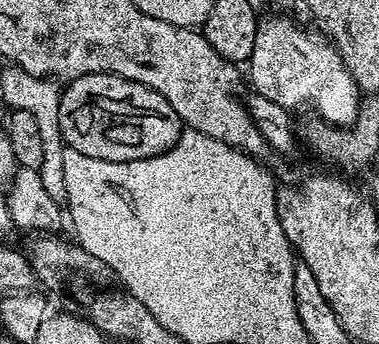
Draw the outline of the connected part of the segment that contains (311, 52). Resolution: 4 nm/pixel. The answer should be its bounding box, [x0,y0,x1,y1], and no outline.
[246,16,362,125]

